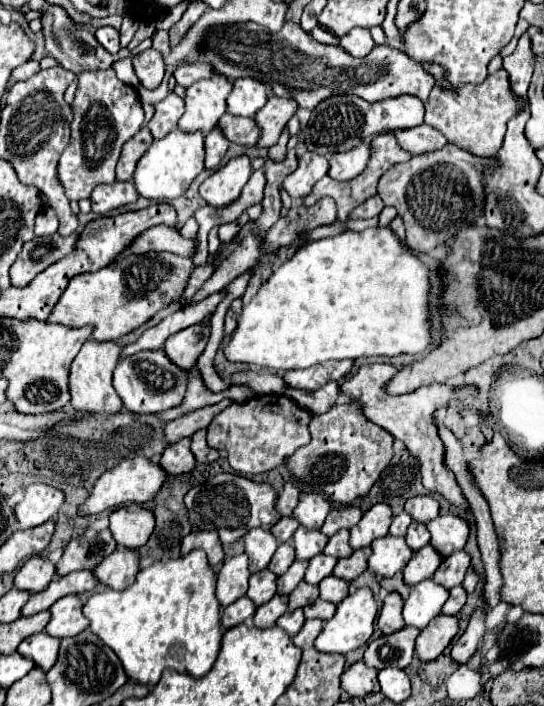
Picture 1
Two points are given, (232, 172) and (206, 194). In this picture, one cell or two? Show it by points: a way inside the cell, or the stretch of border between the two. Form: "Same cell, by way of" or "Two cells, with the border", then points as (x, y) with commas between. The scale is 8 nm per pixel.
Same cell, by way of (220, 190)

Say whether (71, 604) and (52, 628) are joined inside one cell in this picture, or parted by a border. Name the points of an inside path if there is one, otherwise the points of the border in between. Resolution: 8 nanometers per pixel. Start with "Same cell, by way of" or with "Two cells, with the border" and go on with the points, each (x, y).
Same cell, by way of (64, 616)

